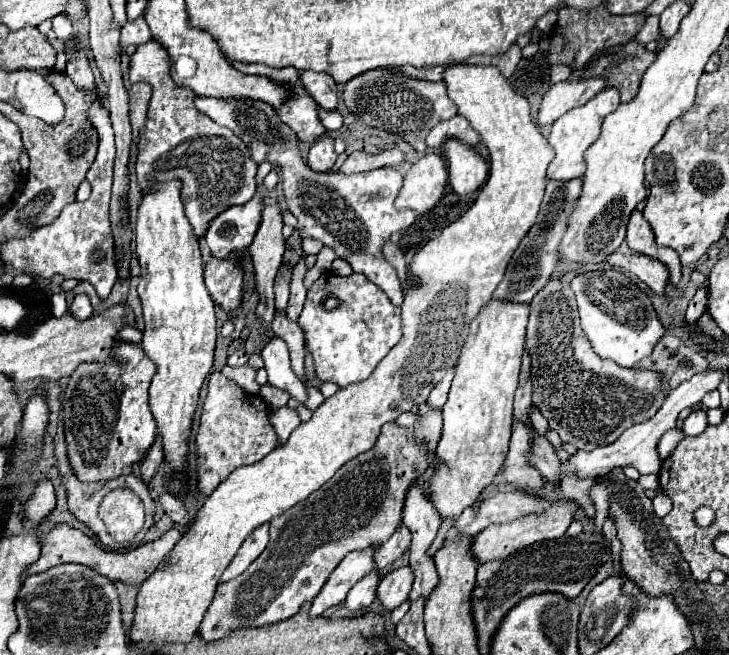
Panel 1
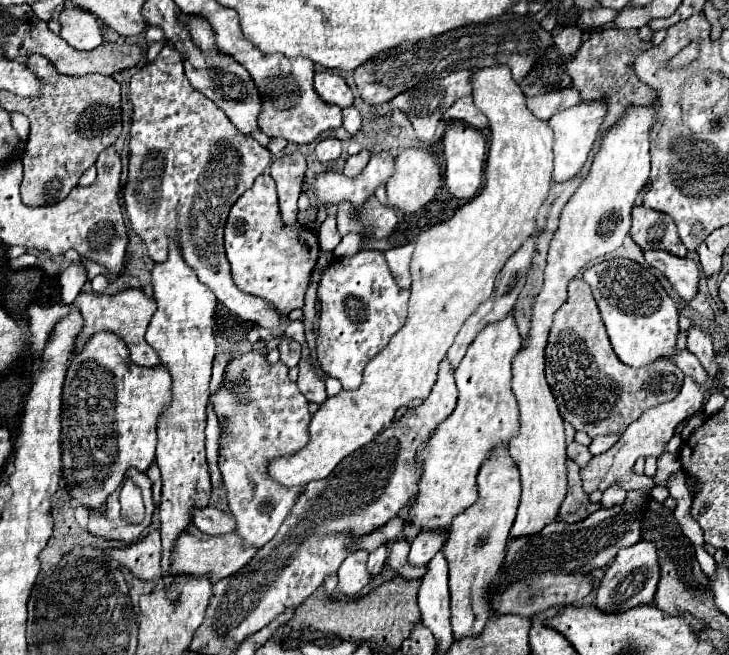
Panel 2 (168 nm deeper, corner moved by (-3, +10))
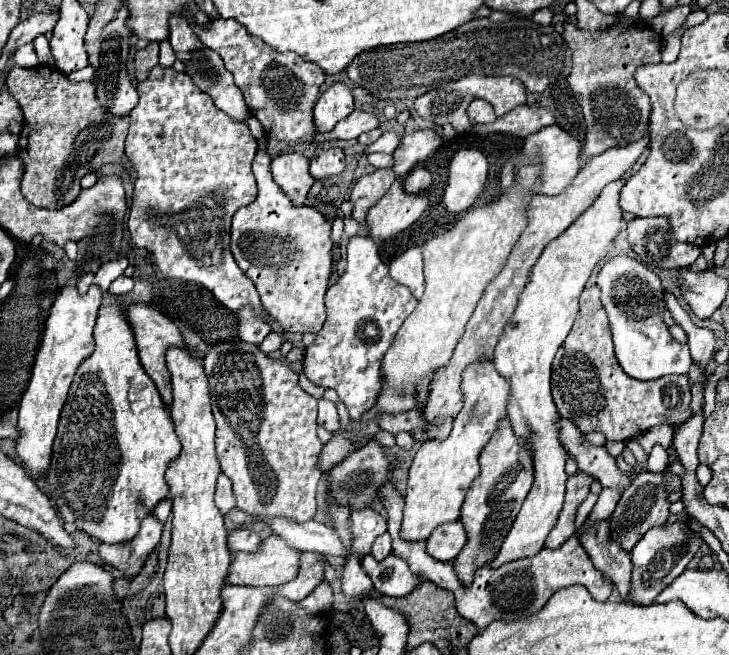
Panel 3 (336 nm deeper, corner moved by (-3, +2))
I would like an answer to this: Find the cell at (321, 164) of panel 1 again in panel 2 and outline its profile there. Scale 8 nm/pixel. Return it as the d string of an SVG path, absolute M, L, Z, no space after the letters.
M327 137L323 141L317 143L315 147L315 155L321 163L331 163L331 161L337 161L341 157L341 151L343 151L343 143L335 137Z

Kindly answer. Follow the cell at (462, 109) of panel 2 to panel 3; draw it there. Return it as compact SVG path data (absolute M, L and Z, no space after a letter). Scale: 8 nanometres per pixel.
M473 99L467 107L467 115L471 119L473 125L479 125L479 123L493 123L497 117L493 113L493 107L485 101L485 99Z

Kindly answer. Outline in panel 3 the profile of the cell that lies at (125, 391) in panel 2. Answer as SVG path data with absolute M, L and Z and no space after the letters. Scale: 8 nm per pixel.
M103 293L103 303L93 331L95 349L79 365L71 383L69 397L61 411L59 431L53 443L53 459L47 473L53 503L57 505L65 523L103 543L123 543L137 535L141 519L169 495L165 469L167 463L181 451L171 413L155 383L147 377L137 359L133 331L123 317L123 309L119 309L119 299L121 297Z

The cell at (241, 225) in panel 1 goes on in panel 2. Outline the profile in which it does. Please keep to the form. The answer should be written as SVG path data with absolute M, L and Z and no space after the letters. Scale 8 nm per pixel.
M269 173L259 175L253 187L233 205L225 225L225 251L239 289L267 299L281 315L303 309L311 273L319 257L319 239L299 221L291 225L281 221L277 189Z

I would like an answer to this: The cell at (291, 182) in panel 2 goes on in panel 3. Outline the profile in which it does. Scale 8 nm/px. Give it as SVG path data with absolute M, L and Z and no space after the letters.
M283 153L271 161L273 181L285 191L293 205L303 205L315 179L309 173L309 159L299 153Z

